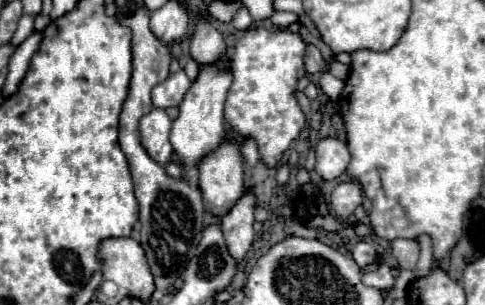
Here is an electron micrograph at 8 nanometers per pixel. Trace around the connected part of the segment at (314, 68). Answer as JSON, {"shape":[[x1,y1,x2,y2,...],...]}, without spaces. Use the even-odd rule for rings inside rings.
{"shape":[[306,45,306,55,304,55,304,69,308,75,320,73,324,69,324,59,320,51,314,45]]}

